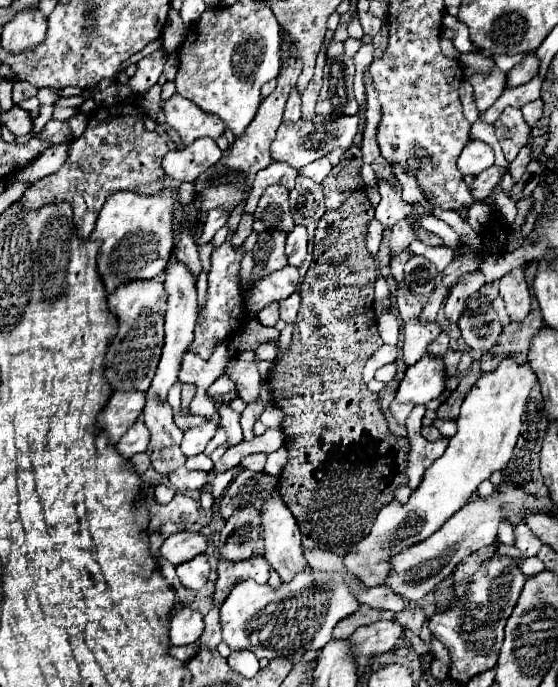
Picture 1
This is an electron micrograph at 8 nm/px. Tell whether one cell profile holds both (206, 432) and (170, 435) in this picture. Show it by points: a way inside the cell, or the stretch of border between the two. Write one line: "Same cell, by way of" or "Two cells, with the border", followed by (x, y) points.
Two cells, with the border (183, 433), (183, 441), (181, 442), (181, 448), (183, 454), (187, 458)

